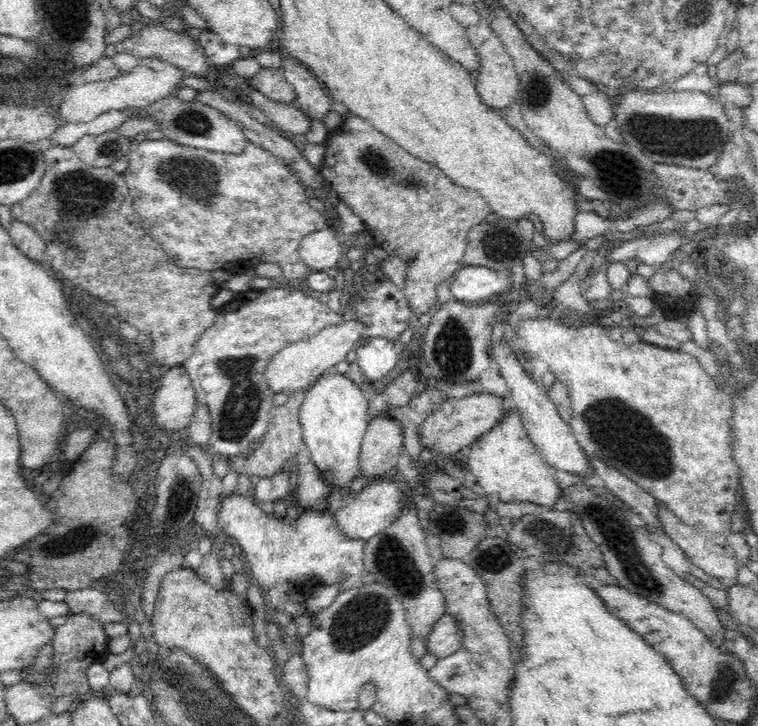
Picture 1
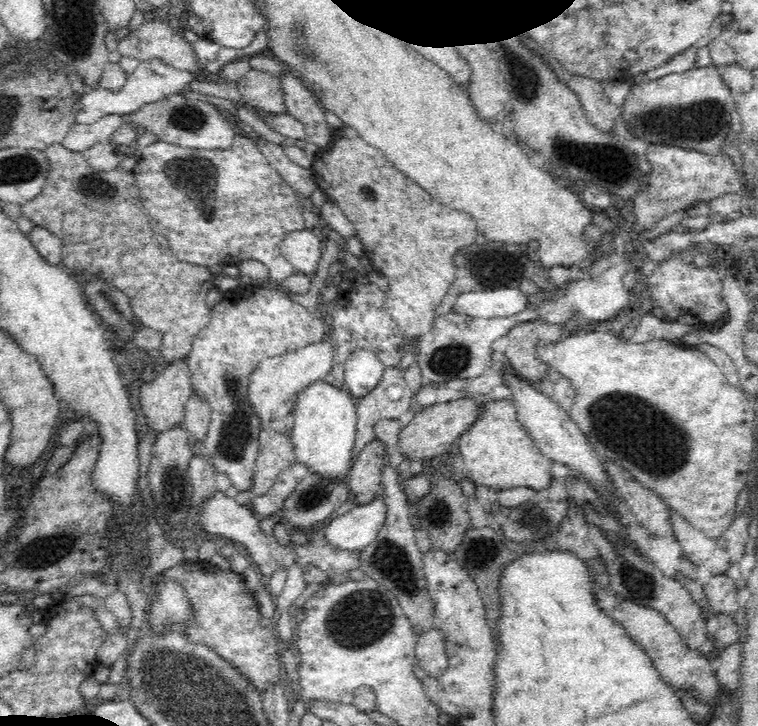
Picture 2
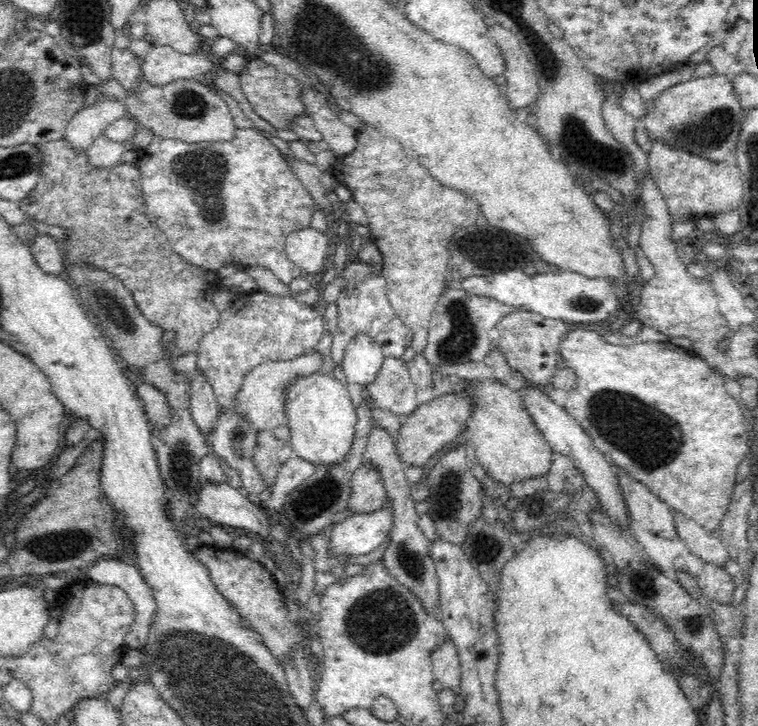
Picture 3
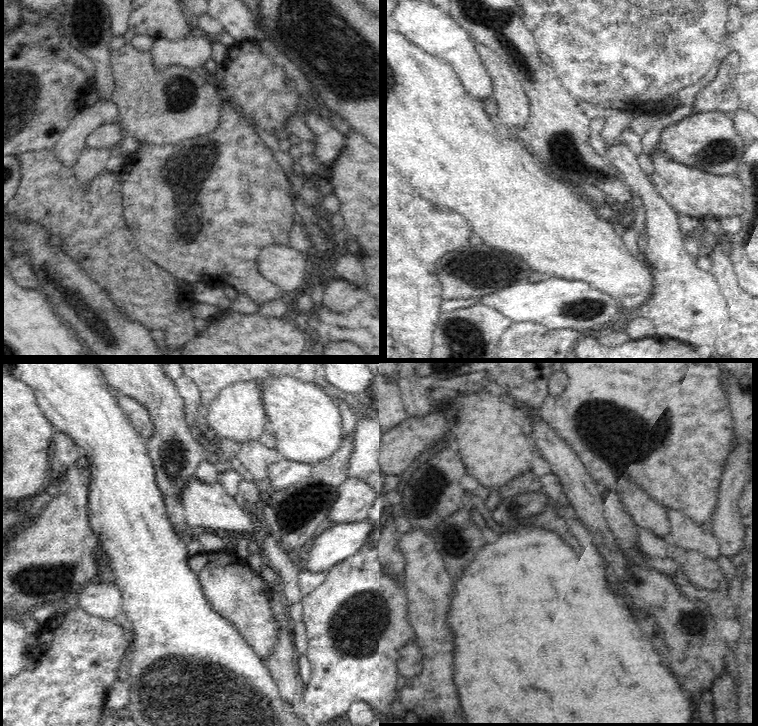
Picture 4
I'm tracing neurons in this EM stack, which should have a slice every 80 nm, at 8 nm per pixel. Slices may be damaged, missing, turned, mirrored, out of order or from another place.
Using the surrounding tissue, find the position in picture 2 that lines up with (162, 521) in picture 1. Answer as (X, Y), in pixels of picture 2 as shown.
(154, 524)

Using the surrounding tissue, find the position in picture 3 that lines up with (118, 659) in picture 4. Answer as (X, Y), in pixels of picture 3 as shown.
(133, 625)

